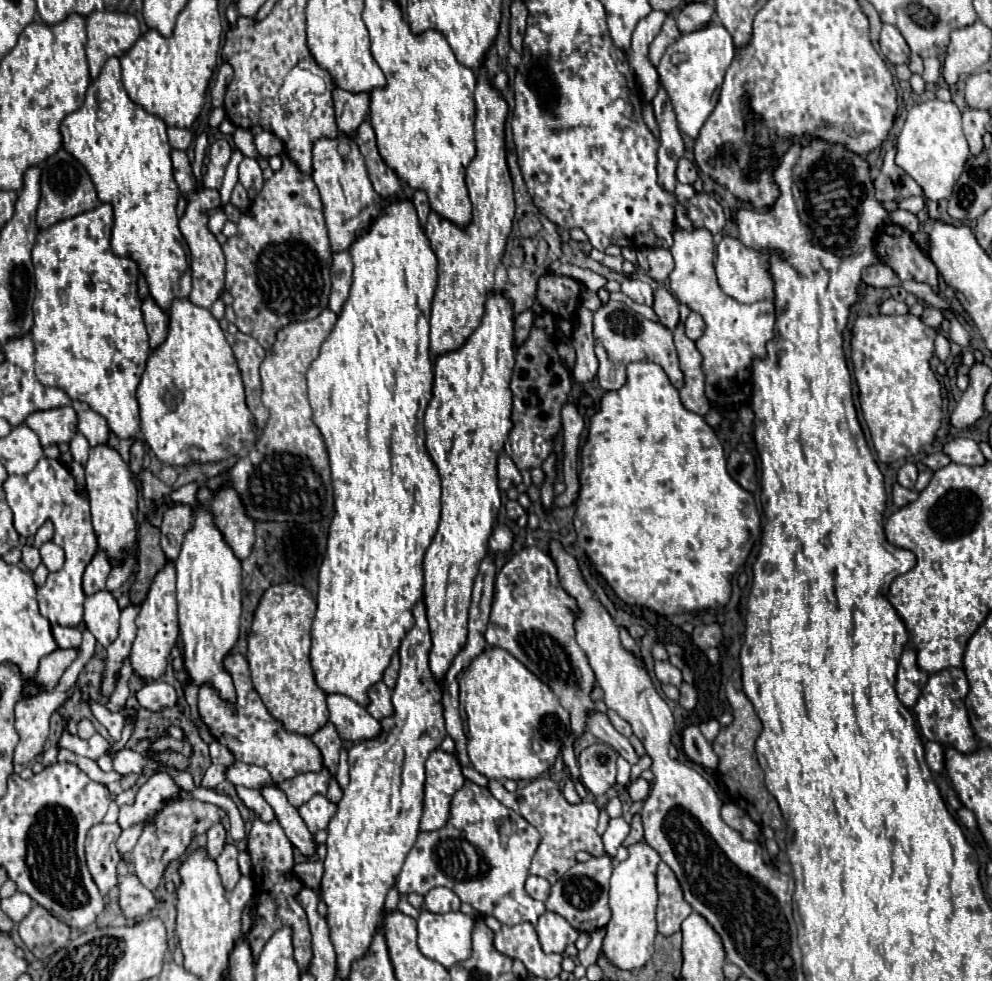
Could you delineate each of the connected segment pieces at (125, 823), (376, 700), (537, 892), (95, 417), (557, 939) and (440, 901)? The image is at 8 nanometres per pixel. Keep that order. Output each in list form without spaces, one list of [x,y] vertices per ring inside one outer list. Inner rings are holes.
[[[160,772],[160,774],[150,776],[148,782],[140,786],[134,804],[120,808],[120,816],[118,816],[120,828],[134,826],[144,818],[152,822],[156,812],[164,808],[164,798],[174,798],[178,790],[180,788],[174,784],[174,780],[168,774]]]
[[[384,682],[374,684],[374,686],[368,690],[370,704],[366,706],[366,710],[368,710],[376,720],[390,716],[390,714],[392,714],[392,702],[390,702],[390,696],[392,696],[392,690],[390,690]]]
[[[528,876],[528,880],[526,880],[526,892],[534,900],[542,900],[544,902],[548,898],[548,894],[550,894],[550,884],[544,878],[540,878],[540,876]]]
[[[72,402],[72,408],[78,414],[78,430],[88,438],[90,446],[104,444],[108,440],[108,422],[104,416],[96,414],[84,402]]]
[[[546,912],[538,918],[536,934],[540,940],[540,946],[546,954],[562,954],[568,944],[574,944],[578,938],[578,930],[574,930],[560,914]]]
[[[432,888],[424,896],[424,908],[436,914],[460,910],[460,898],[450,888]]]

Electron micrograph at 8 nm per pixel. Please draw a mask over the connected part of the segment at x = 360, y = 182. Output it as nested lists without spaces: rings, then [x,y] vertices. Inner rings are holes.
[[[342,134],[338,138],[318,138],[312,146],[312,178],[324,204],[324,218],[332,250],[348,250],[350,242],[354,242],[354,238],[362,234],[370,220],[380,212],[380,196],[370,186],[366,164],[354,138]],[[342,138],[350,144],[348,154],[340,154],[338,150]]]

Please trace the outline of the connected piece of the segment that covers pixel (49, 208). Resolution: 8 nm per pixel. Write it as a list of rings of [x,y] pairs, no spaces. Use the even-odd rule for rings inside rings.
[[[62,148],[42,162],[40,186],[42,186],[42,198],[40,198],[38,214],[36,214],[36,224],[40,228],[50,228],[60,220],[74,218],[74,216],[88,212],[100,204],[96,188],[88,176],[88,172],[84,170],[84,166]]]

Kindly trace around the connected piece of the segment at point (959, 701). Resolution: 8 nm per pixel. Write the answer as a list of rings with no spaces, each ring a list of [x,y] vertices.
[[[944,668],[930,676],[928,684],[922,688],[922,694],[914,706],[916,720],[920,724],[920,732],[926,740],[934,738],[934,742],[942,742],[942,746],[952,746],[958,752],[974,752],[974,730],[968,722],[968,712],[964,706],[964,698],[968,694],[968,680],[962,668]]]

